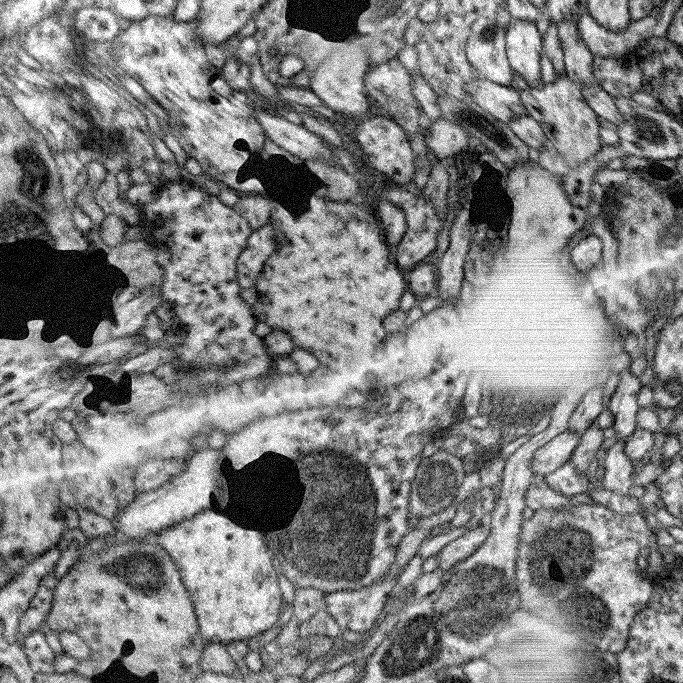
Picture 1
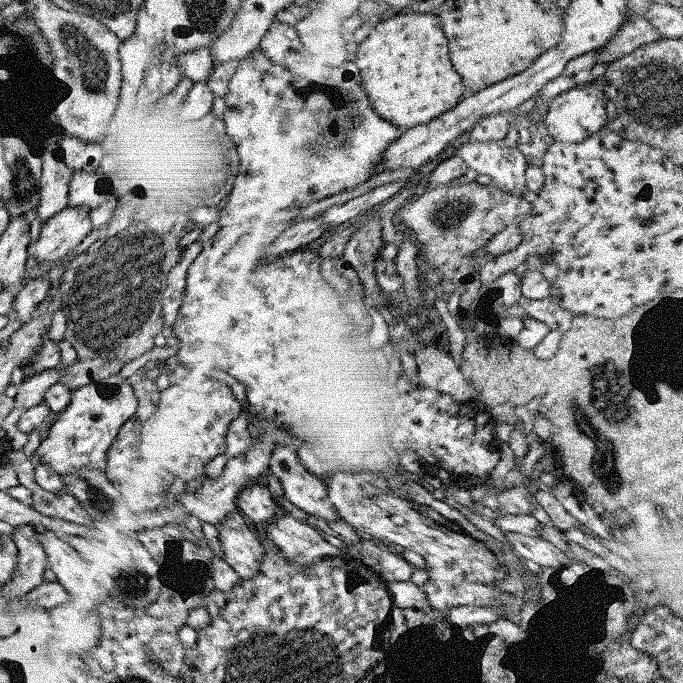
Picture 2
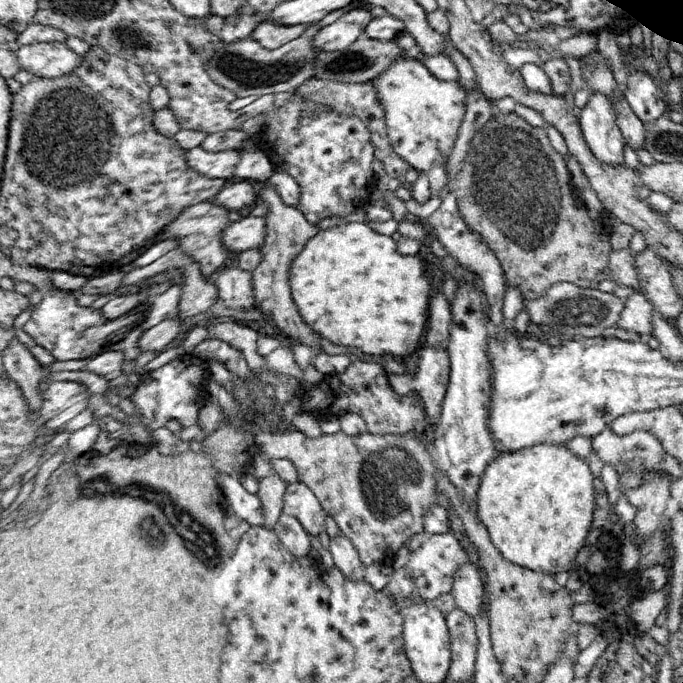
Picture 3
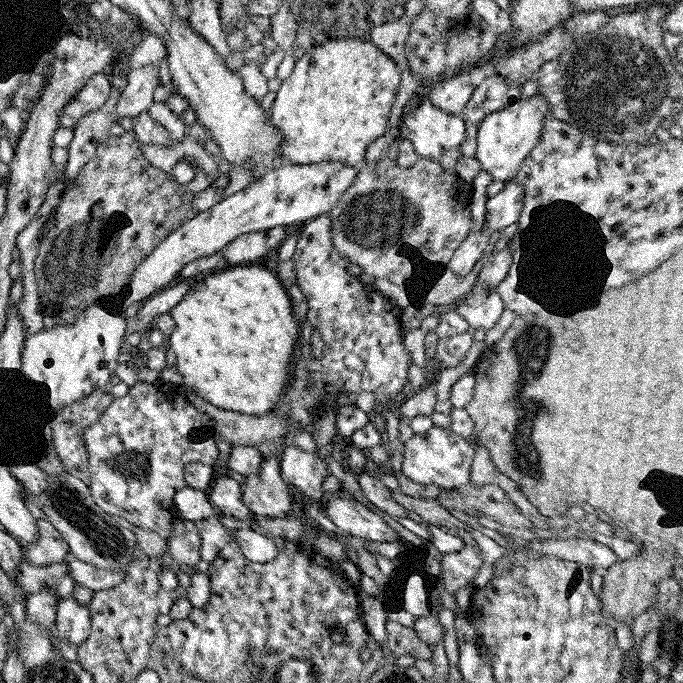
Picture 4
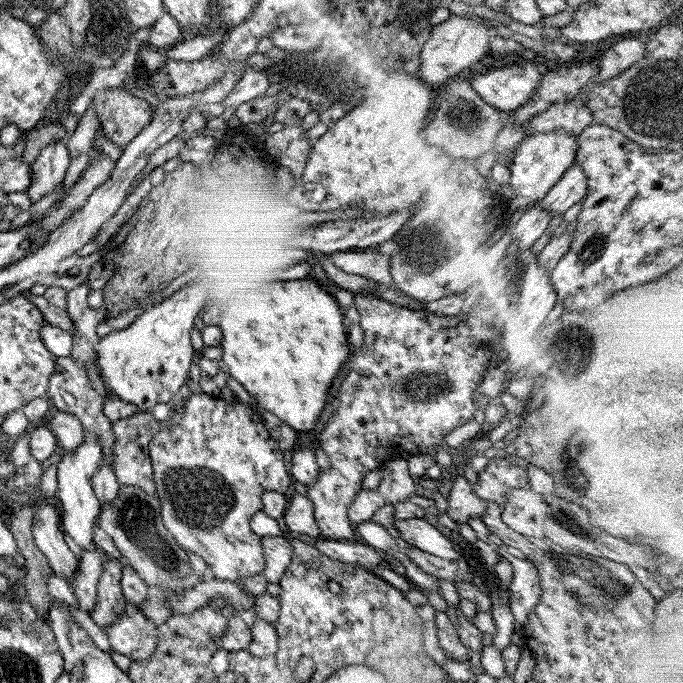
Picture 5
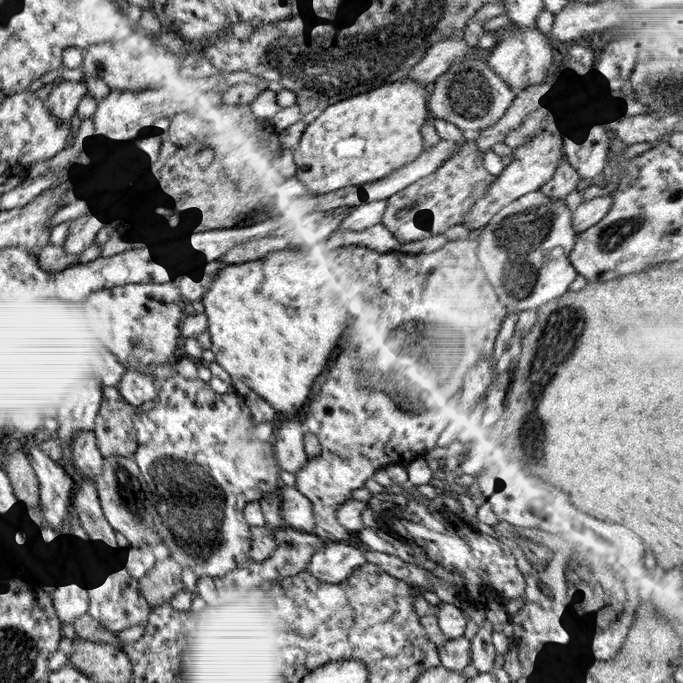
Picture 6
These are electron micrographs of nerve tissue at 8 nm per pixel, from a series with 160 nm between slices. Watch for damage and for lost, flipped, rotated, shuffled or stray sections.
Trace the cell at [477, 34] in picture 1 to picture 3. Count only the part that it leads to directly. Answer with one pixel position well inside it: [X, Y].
[245, 67]

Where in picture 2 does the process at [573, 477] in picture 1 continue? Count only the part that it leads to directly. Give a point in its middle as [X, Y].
[83, 190]

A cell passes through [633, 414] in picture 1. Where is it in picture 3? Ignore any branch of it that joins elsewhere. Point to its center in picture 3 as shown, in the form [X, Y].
[632, 128]

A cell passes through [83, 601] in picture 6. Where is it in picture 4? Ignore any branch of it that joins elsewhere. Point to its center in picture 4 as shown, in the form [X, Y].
[51, 547]

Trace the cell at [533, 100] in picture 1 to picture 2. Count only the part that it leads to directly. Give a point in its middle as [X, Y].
[31, 561]

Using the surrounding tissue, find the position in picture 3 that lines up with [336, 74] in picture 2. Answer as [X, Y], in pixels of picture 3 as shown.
[586, 446]

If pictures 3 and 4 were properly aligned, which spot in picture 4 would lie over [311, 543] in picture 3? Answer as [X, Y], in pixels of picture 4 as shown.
[486, 264]

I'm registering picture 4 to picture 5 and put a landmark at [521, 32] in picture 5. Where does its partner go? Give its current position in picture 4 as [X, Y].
[480, 20]

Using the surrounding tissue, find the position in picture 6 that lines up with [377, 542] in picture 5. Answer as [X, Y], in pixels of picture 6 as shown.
[371, 537]

